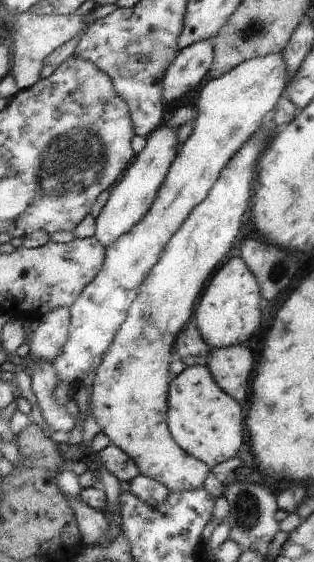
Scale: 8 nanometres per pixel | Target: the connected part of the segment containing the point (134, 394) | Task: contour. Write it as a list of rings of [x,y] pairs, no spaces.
[[[268,120],[262,131],[233,157],[209,197],[169,241],[161,261],[141,285],[127,320],[104,355],[92,384],[89,412],[95,415],[103,434],[131,456],[144,476],[165,484],[175,493],[203,488],[211,473],[209,465],[177,445],[169,429],[169,389],[173,378],[170,366],[176,358],[177,336],[191,321],[203,287],[237,246],[235,241],[241,233],[243,217],[255,195],[257,161],[271,135],[268,129],[272,124]]]

